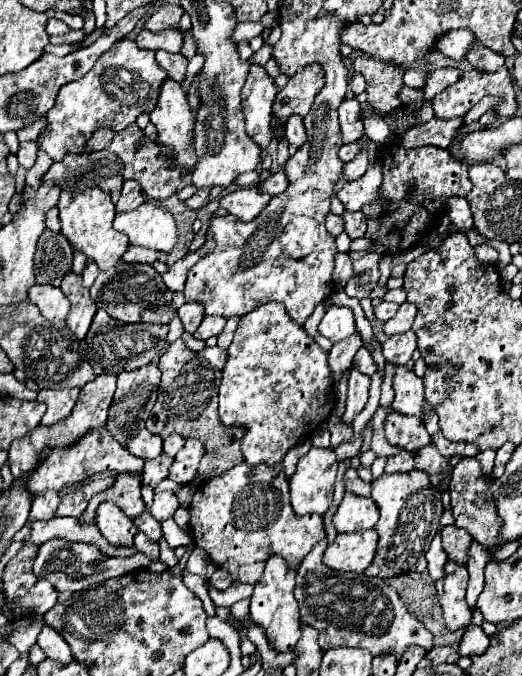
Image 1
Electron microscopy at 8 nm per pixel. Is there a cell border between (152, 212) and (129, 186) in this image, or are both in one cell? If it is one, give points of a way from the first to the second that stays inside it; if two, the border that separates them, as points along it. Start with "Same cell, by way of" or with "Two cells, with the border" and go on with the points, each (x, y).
Two cells, with the border (117, 214), (133, 211), (134, 209), (136, 209), (136, 207), (143, 205), (146, 201), (149, 200)

